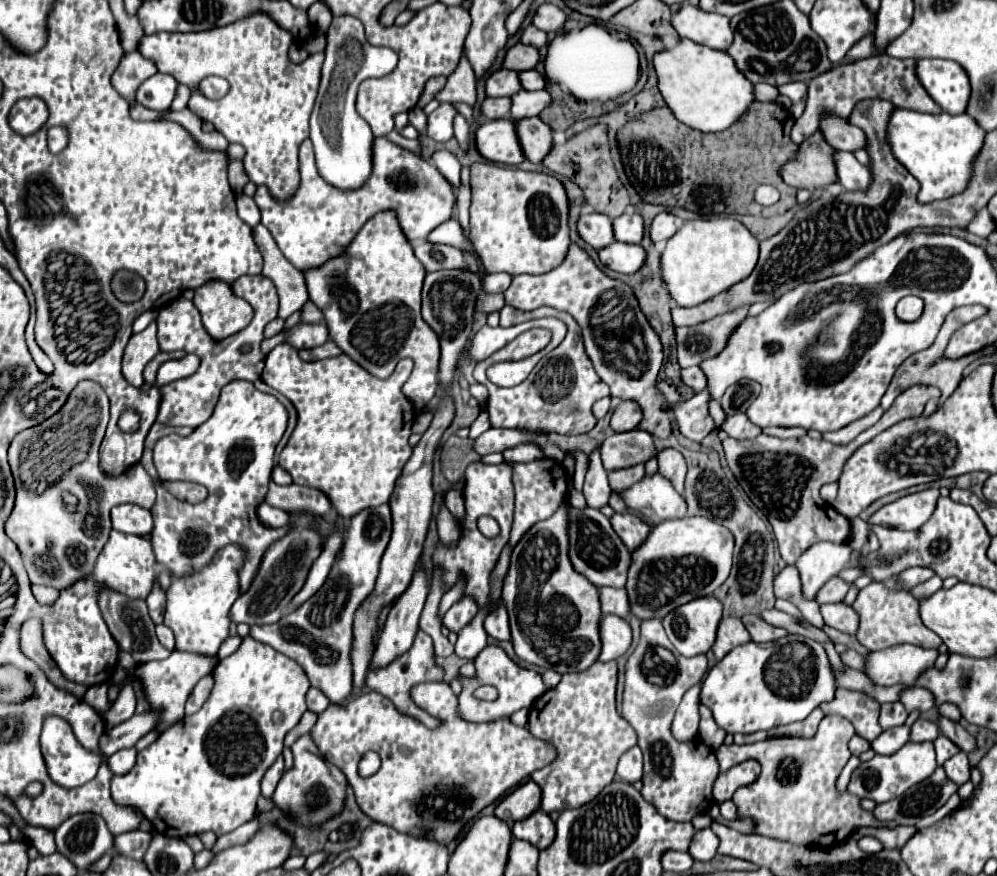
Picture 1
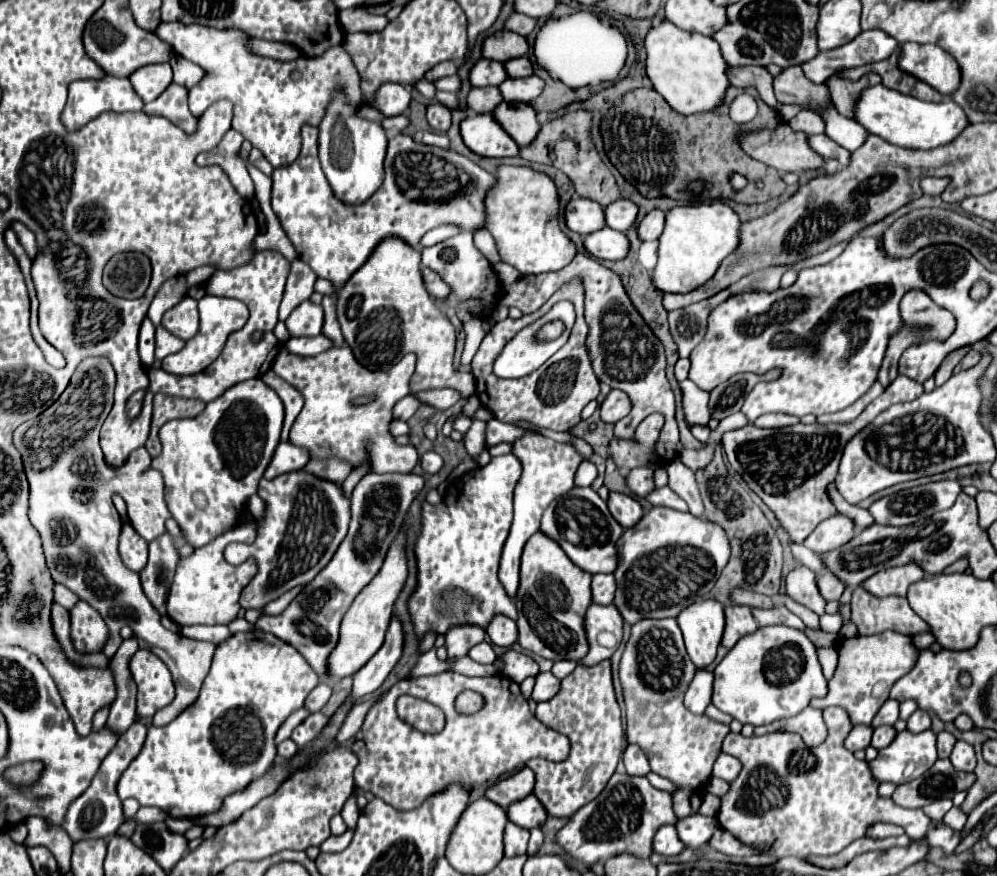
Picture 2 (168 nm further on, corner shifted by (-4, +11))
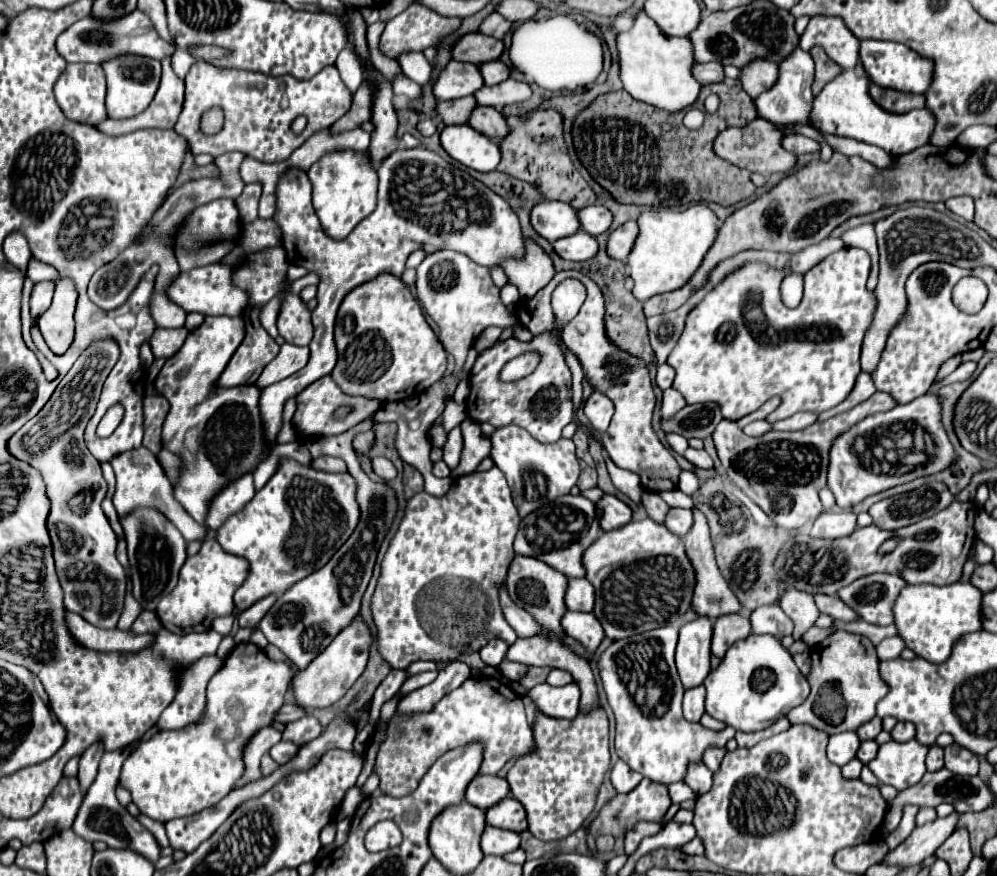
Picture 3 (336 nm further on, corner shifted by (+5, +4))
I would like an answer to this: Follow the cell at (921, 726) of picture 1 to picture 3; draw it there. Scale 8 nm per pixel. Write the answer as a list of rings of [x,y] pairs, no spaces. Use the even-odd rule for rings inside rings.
[[[897,723],[891,731],[893,741],[909,741],[915,737],[915,729],[911,723]]]

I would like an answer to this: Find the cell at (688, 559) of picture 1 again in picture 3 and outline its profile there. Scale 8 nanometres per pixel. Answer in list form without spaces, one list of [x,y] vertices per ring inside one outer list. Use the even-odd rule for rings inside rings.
[[[649,517],[643,521],[629,521],[619,529],[601,533],[597,541],[585,549],[581,563],[585,565],[585,577],[595,587],[593,615],[603,625],[605,635],[613,641],[645,633],[663,625],[671,625],[673,621],[681,619],[691,607],[695,573],[685,555],[683,541],[679,537],[673,537],[673,533],[665,529],[665,525],[657,525]]]

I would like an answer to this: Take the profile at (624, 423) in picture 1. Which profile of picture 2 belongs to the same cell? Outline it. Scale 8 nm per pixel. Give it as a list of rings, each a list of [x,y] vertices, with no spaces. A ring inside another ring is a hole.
[[[612,390],[606,400],[600,404],[600,416],[604,422],[616,424],[618,420],[622,420],[626,414],[630,414],[632,410],[632,402],[628,398],[626,392],[622,390]]]

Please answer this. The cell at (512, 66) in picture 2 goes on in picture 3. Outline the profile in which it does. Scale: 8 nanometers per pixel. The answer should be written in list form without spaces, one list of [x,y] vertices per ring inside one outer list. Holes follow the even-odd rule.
[[[489,61],[479,67],[485,85],[497,85],[509,77],[509,67],[501,61]]]

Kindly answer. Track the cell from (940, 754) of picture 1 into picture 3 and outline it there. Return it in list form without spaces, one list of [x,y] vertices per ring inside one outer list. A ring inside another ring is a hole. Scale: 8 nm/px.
[[[933,745],[927,753],[927,771],[937,771],[943,769],[943,749]]]

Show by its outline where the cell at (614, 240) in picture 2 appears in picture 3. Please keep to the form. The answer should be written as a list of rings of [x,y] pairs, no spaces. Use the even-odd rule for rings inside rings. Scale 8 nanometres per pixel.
[[[577,231],[569,237],[561,237],[561,239],[553,241],[553,251],[561,259],[587,261],[589,257],[593,257],[597,253],[597,241],[593,237],[589,237],[589,233]]]

